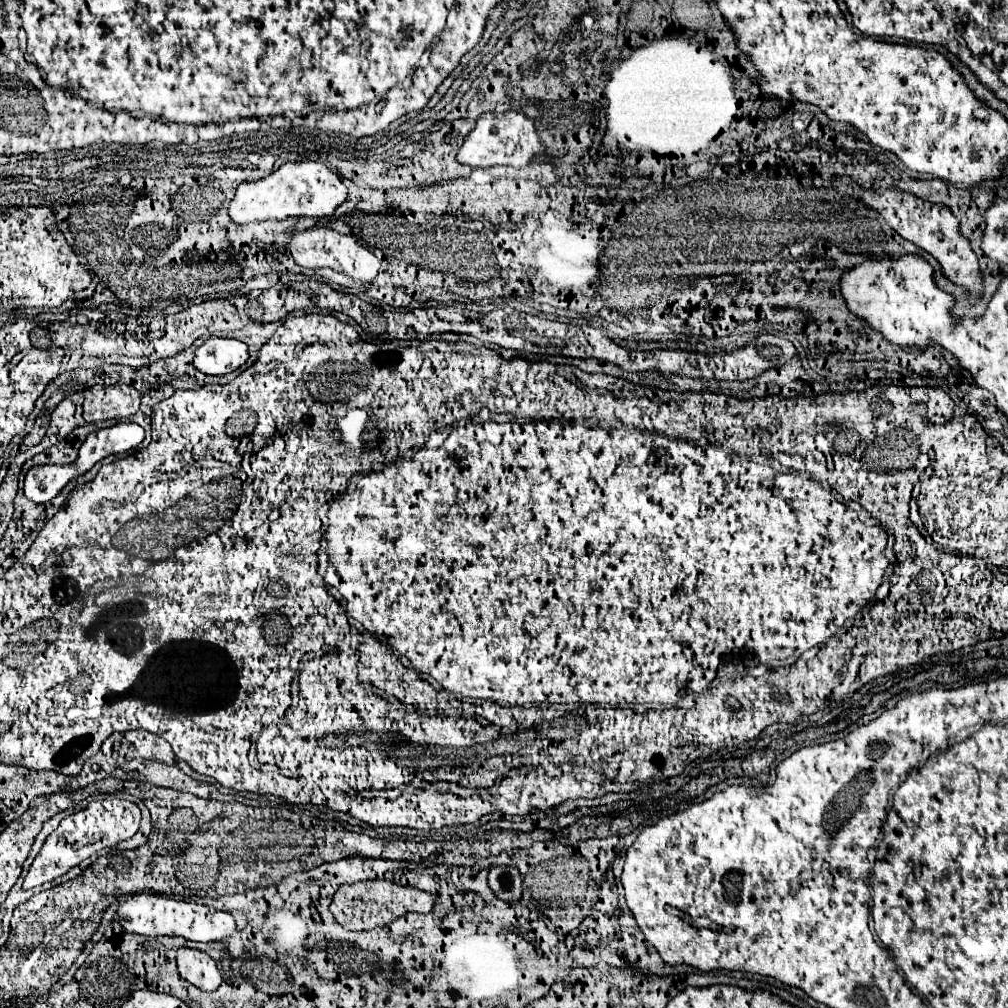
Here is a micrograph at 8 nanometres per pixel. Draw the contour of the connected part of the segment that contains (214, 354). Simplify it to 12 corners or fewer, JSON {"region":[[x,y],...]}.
{"region":[[209,337],[195,351],[205,375],[225,375],[243,367],[243,341]]}

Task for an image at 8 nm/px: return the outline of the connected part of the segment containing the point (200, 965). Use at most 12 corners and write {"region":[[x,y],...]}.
{"region":[[181,947],[181,977],[203,991],[221,985],[221,973],[207,953]]}

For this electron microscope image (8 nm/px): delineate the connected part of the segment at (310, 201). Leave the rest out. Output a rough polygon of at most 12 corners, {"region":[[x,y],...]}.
{"region":[[323,163],[239,185],[233,221],[331,217],[347,199]]}

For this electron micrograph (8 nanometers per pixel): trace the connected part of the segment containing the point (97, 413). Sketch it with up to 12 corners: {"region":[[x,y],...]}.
{"region":[[95,385],[69,395],[83,423],[127,419],[139,411],[129,385]]}

